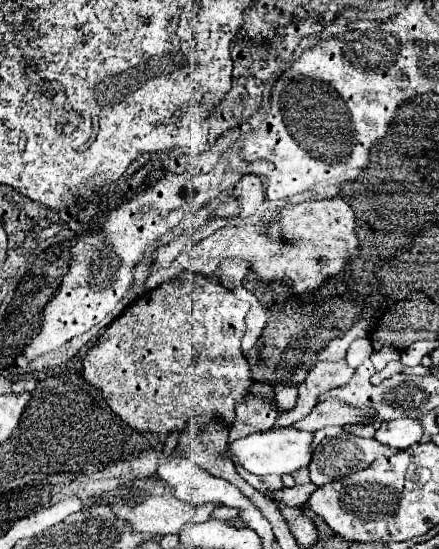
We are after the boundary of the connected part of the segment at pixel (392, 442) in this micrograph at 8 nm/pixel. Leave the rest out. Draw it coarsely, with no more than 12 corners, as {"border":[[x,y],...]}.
{"border":[[414,418],[380,424],[376,440],[392,448],[408,448],[422,438]]}

